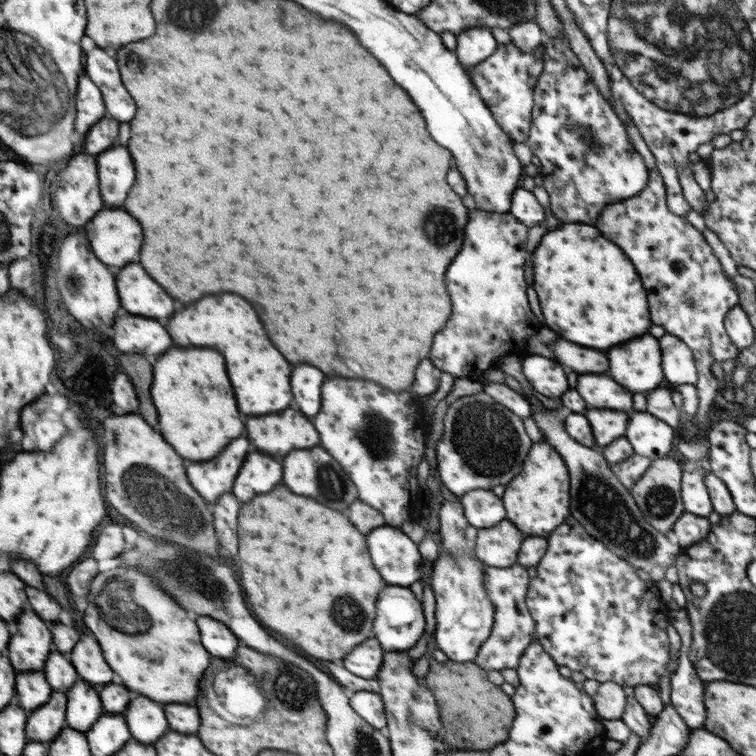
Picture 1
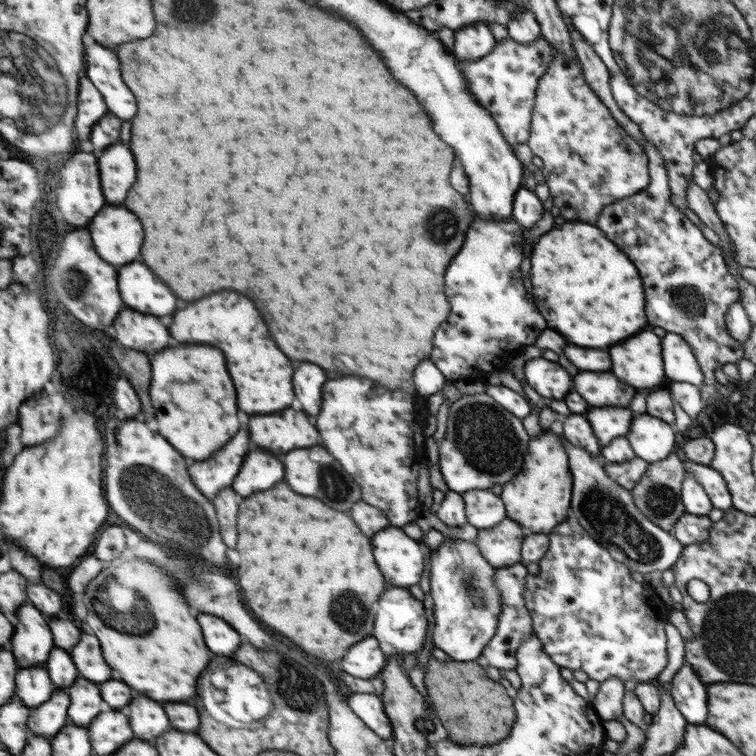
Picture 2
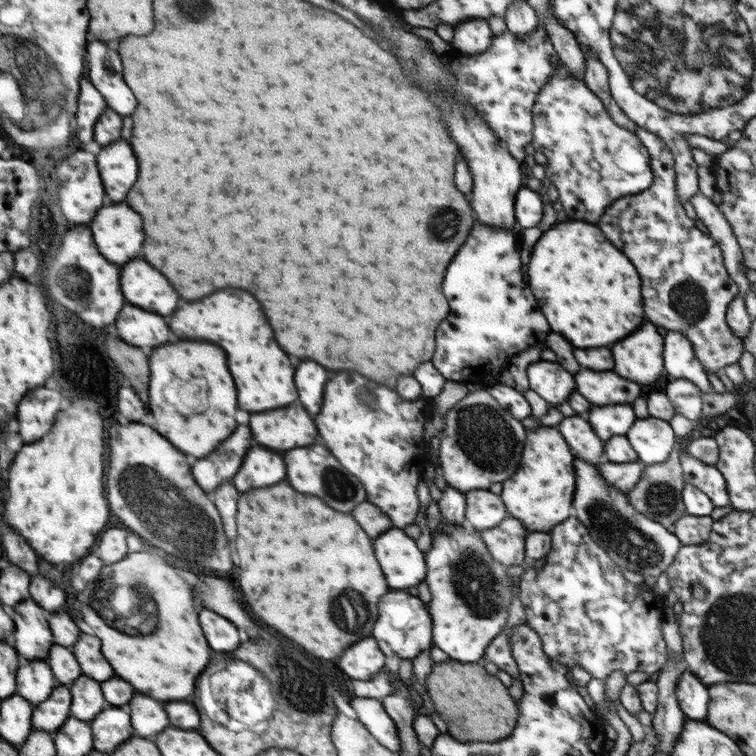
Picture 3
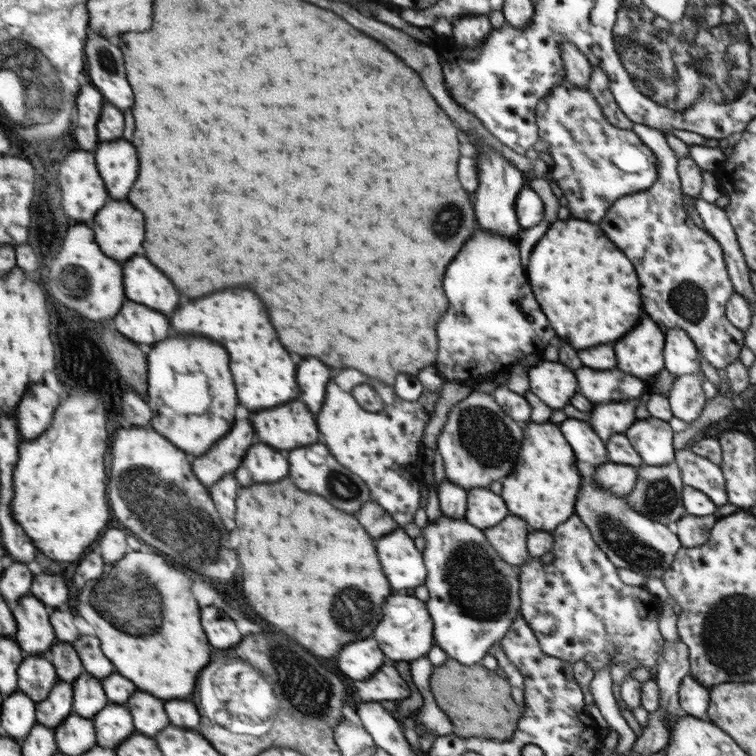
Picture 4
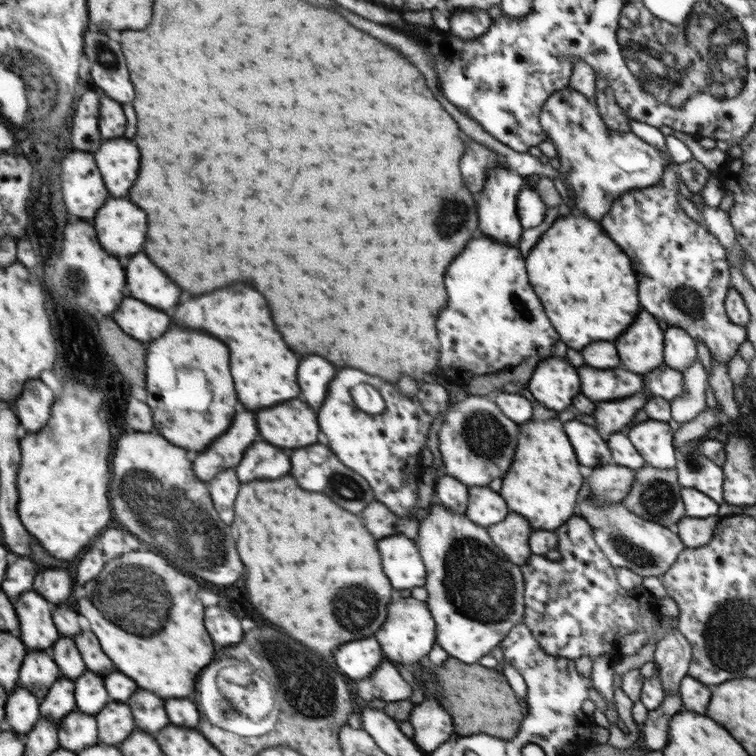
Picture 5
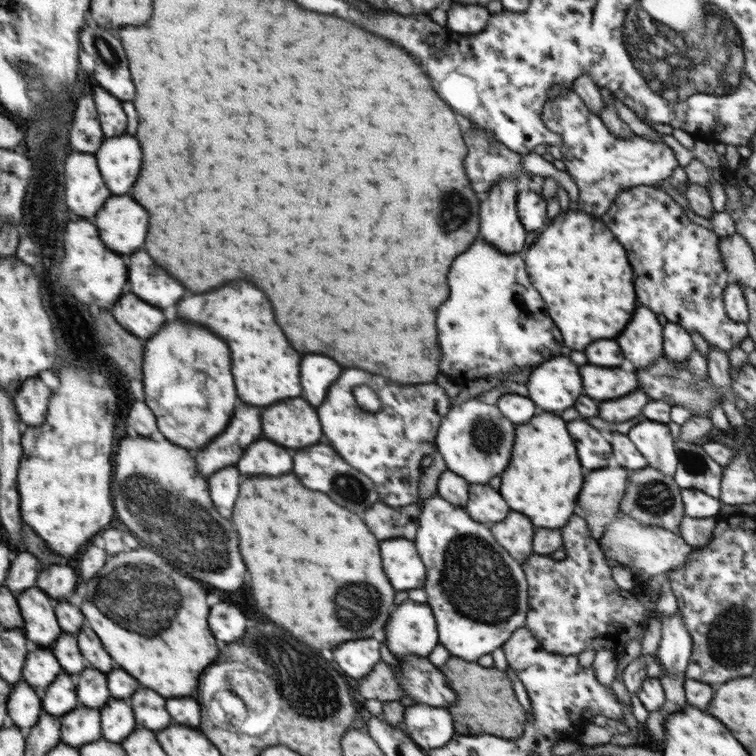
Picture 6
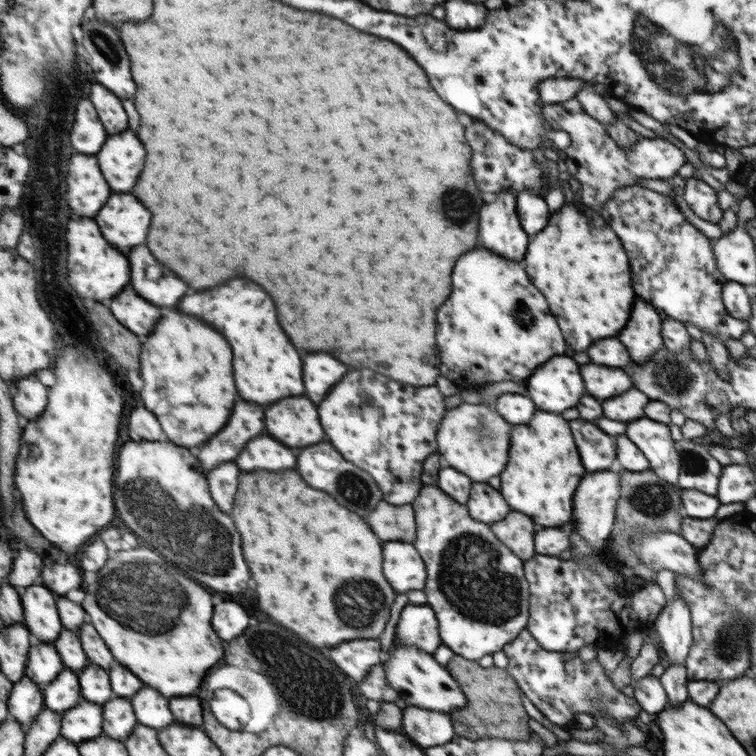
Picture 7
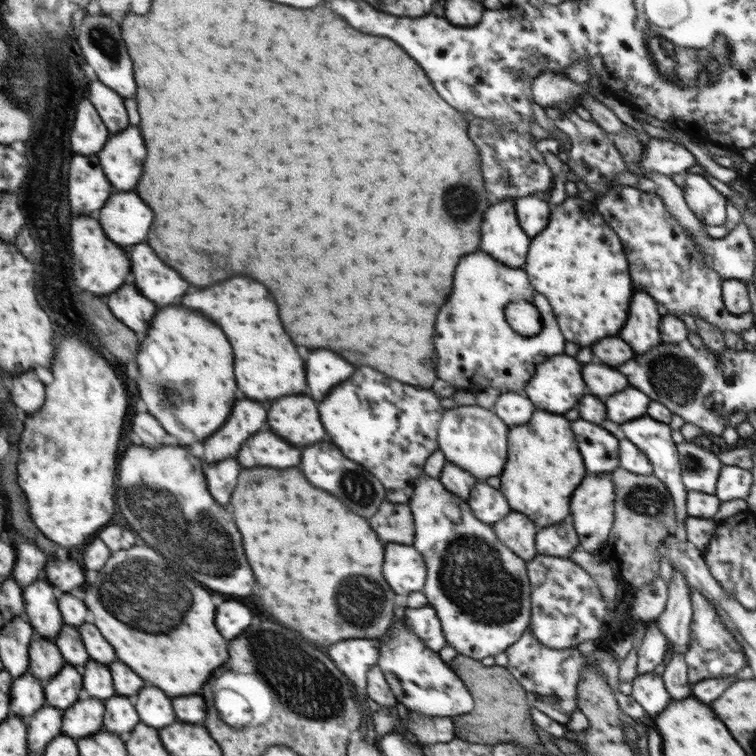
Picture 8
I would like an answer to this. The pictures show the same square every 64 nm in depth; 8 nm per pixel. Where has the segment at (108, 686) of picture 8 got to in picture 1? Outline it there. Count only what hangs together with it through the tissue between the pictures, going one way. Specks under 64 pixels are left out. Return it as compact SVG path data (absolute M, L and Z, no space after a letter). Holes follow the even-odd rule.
M80 680L68 696L69 727L87 734L107 712L100 697L100 688Z

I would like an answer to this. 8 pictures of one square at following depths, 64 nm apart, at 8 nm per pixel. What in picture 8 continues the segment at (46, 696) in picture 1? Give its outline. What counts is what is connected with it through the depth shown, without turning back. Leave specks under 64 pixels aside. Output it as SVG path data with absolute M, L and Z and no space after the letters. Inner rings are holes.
M36 632L31 648L30 673L42 682L50 682L68 665L66 656L55 640Z

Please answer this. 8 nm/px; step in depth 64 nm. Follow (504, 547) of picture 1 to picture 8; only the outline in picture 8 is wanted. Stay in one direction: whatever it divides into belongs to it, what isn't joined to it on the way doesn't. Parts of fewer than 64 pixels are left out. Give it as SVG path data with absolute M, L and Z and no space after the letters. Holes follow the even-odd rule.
M512 512L512 516L508 515L498 523L494 523L492 528L495 529L496 536L518 556L527 561L534 559L537 546L534 542L536 526L524 514Z

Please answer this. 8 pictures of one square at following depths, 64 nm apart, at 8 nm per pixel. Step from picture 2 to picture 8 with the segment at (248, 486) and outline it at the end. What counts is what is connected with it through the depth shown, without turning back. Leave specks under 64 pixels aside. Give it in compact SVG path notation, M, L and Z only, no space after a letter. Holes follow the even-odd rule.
M260 432L260 436L252 436L252 440L248 440L248 448L240 452L238 462L244 468L254 466L288 468L300 464L300 450L286 444L272 432Z

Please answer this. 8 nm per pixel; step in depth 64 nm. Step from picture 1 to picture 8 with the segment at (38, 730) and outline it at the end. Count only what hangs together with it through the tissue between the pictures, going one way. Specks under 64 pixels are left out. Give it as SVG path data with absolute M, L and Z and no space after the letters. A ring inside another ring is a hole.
M68 664L56 679L46 683L49 704L62 711L73 708L85 696L83 669Z

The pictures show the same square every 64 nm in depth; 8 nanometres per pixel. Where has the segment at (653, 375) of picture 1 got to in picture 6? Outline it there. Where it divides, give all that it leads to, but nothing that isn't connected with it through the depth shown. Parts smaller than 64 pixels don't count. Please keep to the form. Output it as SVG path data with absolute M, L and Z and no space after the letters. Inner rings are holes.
M640 306L636 320L628 324L628 332L618 336L618 344L626 360L634 364L636 370L644 370L662 356L662 326L658 324L657 314Z

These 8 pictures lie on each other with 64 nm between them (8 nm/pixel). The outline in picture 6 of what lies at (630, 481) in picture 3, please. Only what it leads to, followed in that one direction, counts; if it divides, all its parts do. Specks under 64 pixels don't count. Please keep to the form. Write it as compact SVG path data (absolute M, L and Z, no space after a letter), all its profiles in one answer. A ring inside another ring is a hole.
M600 468L588 474L588 488L584 488L584 500L580 506L586 512L586 523L591 536L600 540L606 531L606 525L614 519L619 510L628 484L626 468Z

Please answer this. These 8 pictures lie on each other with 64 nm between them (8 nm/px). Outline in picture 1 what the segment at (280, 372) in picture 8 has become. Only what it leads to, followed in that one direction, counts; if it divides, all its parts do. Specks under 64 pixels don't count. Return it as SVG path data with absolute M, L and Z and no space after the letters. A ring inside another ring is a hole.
M234 294L204 296L184 310L176 312L176 316L172 316L172 320L168 322L168 332L172 332L172 340L176 340L180 348L204 346L224 352L228 376L234 386L240 412L262 416L290 406L292 366L272 346L254 308L244 298Z

